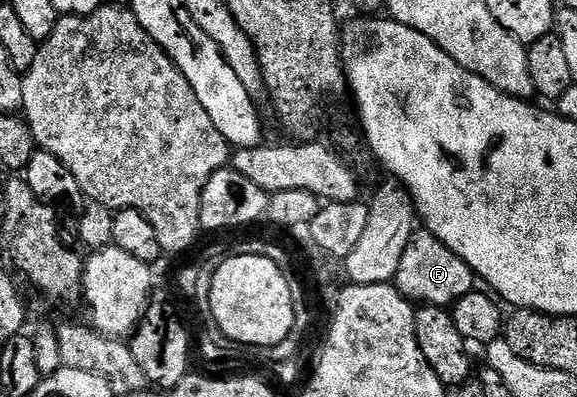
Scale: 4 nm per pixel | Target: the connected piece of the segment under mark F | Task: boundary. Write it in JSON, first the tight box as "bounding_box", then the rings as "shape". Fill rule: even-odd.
{"bounding_box":[393,227,477,307],"shape":[[[419,227],[405,247],[393,284],[401,296],[412,303],[450,307],[473,292],[477,285],[477,278],[469,263],[461,259],[461,255],[445,247],[445,243],[441,243],[441,239],[437,239],[437,235],[433,235],[426,227]]]}

